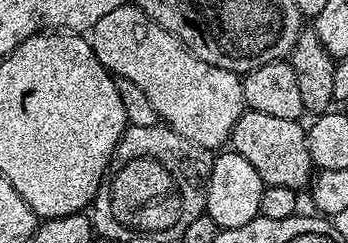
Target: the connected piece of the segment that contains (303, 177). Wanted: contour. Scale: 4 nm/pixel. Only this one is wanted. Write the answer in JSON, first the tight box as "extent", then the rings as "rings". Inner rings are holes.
{"extent":[230,109,314,191],"rings":[[[248,109],[234,123],[230,138],[231,148],[242,159],[254,166],[254,171],[264,180],[265,185],[290,187],[300,191],[307,186],[314,176],[314,166],[308,150],[308,134],[300,121],[278,119],[275,115],[262,115],[262,111]]]}

